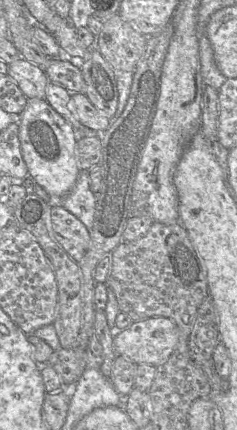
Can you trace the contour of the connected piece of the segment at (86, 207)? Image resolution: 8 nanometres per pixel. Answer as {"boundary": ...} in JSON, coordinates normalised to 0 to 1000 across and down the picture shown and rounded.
{"boundary":[[[338,398],[304,442],[245,470],[380,535],[397,519],[405,453],[380,440],[376,400]]]}

